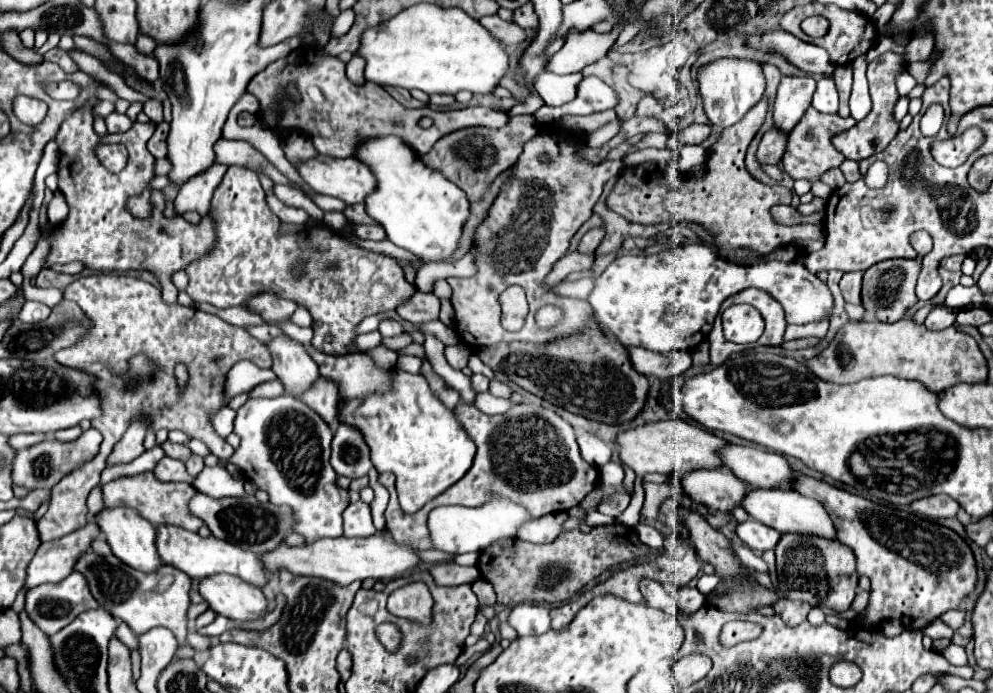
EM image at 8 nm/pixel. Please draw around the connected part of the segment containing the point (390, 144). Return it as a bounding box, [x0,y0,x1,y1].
[355,137,469,263]

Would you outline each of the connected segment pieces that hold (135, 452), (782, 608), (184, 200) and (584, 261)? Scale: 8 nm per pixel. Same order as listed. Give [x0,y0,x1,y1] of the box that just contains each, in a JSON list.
[[107,419,145,467],[773,599,811,627],[175,161,227,217],[547,251,593,285]]

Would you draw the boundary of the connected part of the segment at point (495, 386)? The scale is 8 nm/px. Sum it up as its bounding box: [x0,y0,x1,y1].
[489,381,513,399]

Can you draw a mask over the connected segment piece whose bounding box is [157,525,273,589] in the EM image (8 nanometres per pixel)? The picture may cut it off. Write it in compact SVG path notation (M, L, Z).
M169 525L157 527L157 551L161 553L163 563L175 565L183 573L187 573L191 579L205 579L205 577L211 577L213 573L229 573L229 575L241 577L243 581L251 583L253 587L263 589L273 577L273 573L265 567L261 555L245 551L227 541L215 539L213 535L203 539L197 533L189 533L187 529L177 529L177 527L169 527Z

